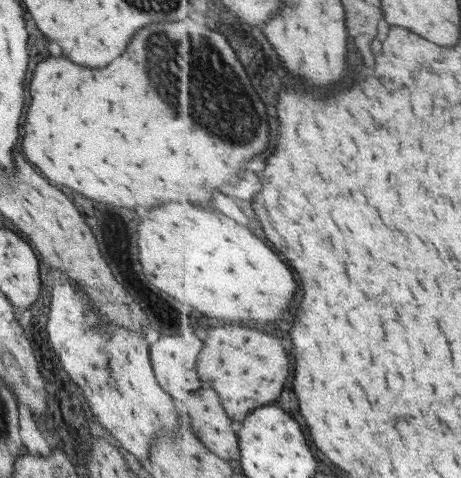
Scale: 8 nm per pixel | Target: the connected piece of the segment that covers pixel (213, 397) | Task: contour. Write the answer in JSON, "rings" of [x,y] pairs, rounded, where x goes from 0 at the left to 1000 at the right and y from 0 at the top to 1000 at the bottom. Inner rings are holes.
{"rings":[[[436,816],[414,833],[423,906],[488,962],[523,958],[518,912],[471,816]]]}

